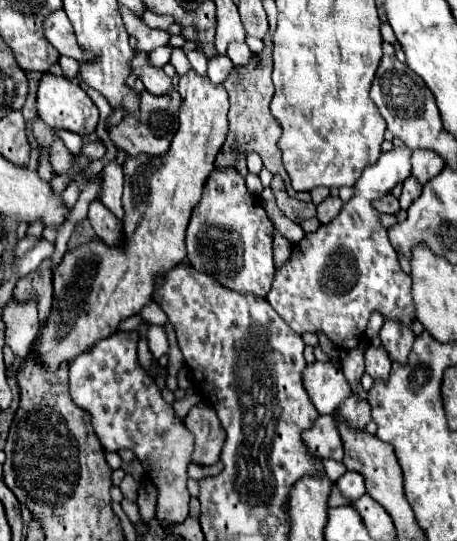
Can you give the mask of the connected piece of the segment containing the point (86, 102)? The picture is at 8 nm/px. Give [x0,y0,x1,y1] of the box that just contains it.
[37,73,99,135]

